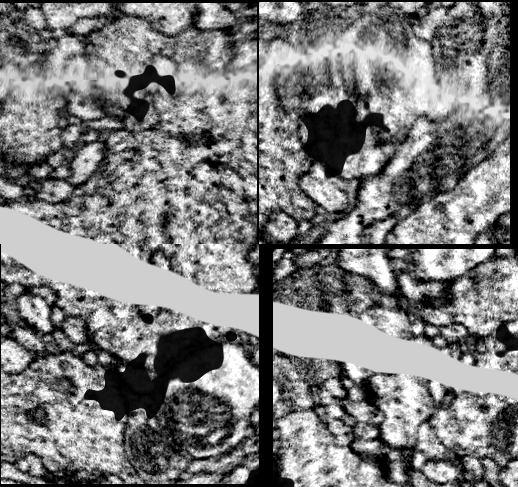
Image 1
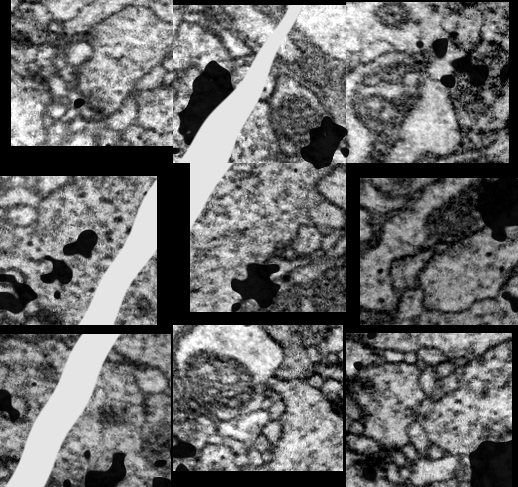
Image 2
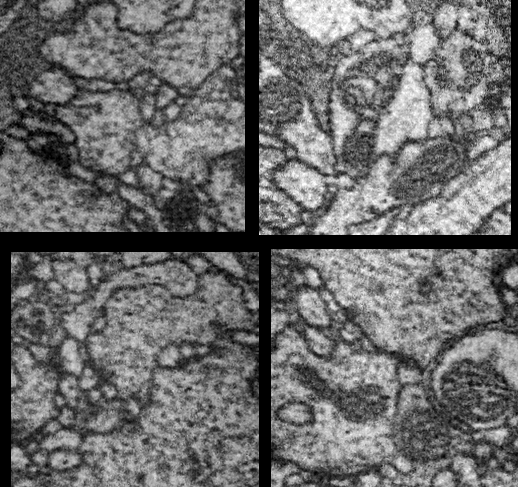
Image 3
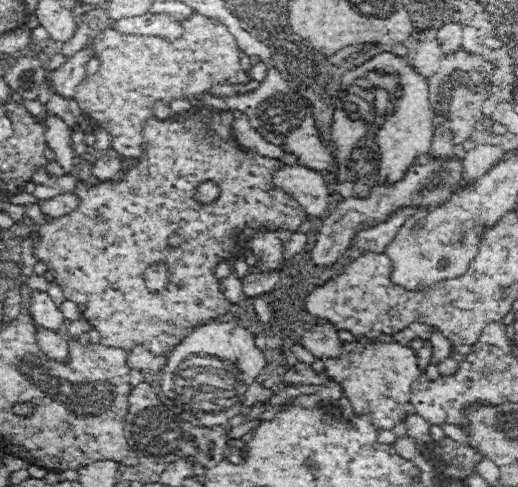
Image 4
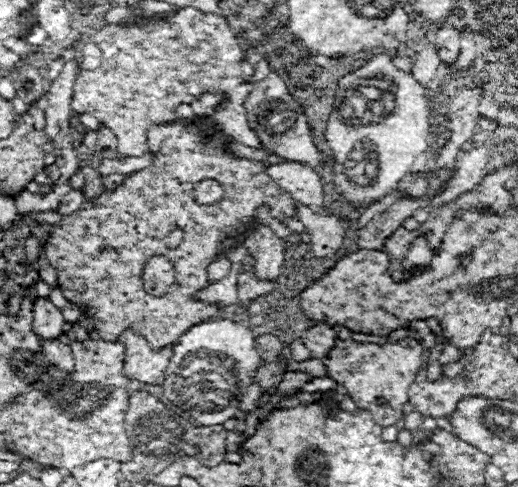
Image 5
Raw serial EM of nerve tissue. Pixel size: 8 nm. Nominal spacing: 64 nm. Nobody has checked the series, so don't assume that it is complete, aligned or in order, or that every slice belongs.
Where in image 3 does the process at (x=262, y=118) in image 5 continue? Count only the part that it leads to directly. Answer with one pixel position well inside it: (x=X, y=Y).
(x=277, y=104)

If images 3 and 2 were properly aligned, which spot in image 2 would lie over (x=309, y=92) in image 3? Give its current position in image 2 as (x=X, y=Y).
(x=325, y=110)

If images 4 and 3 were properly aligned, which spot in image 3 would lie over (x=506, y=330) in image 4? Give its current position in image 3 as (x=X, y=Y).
(x=232, y=74)

